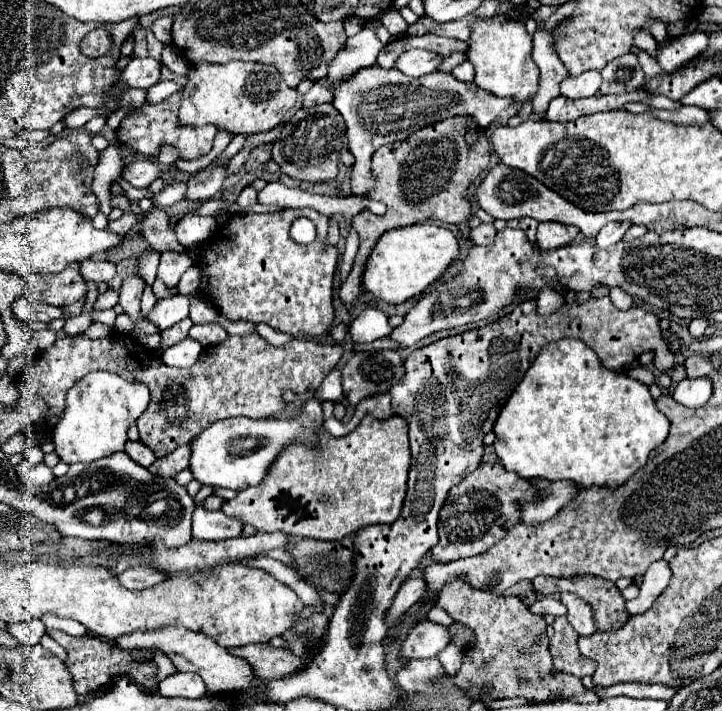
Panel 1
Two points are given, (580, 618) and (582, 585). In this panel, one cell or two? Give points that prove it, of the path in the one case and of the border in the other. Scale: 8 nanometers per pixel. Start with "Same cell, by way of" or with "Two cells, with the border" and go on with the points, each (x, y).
Two cells, with the border (559, 596), (563, 592), (570, 592), (579, 596), (579, 598), (583, 598), (583, 600), (589, 601), (589, 604), (594, 608), (598, 631)

